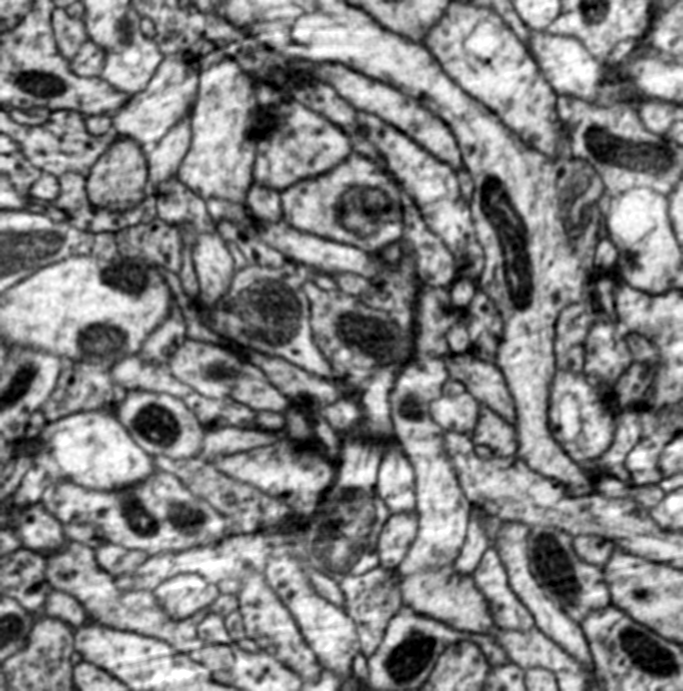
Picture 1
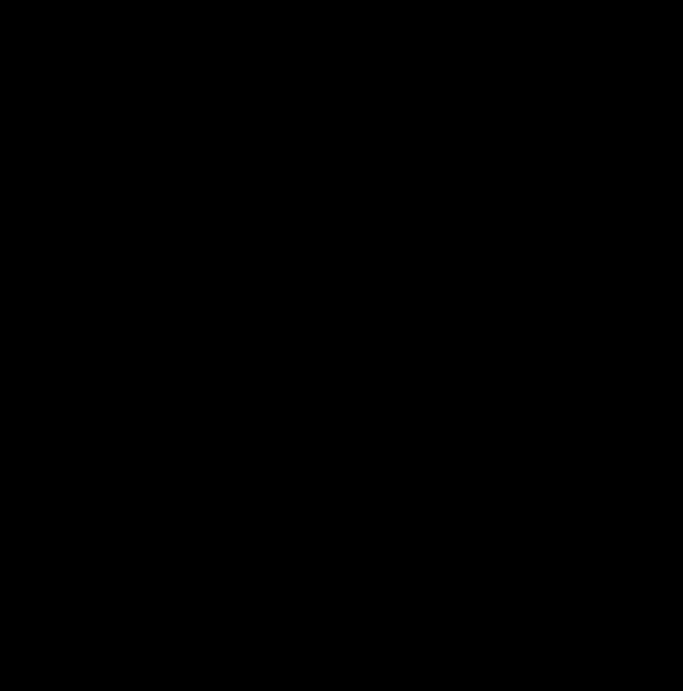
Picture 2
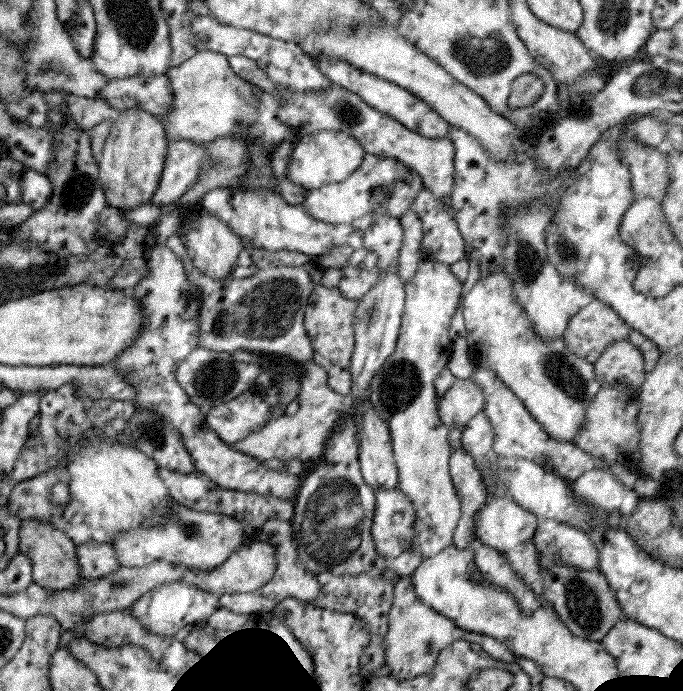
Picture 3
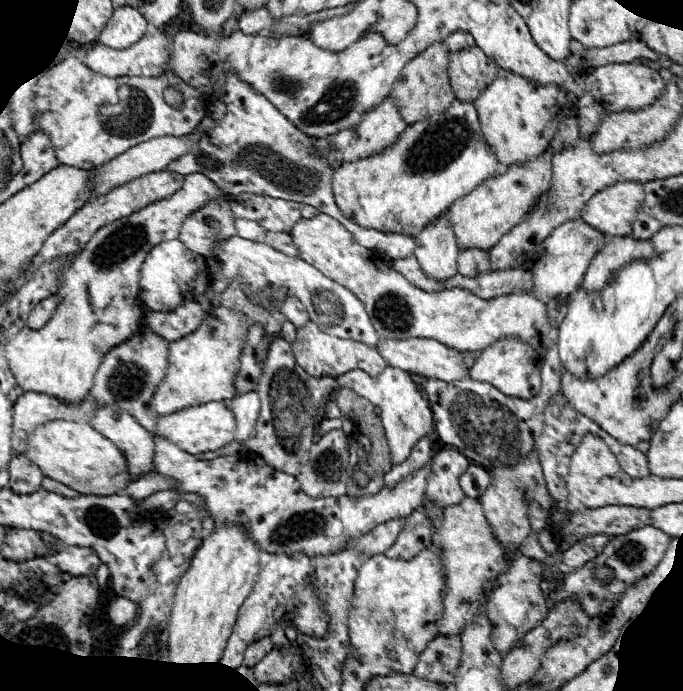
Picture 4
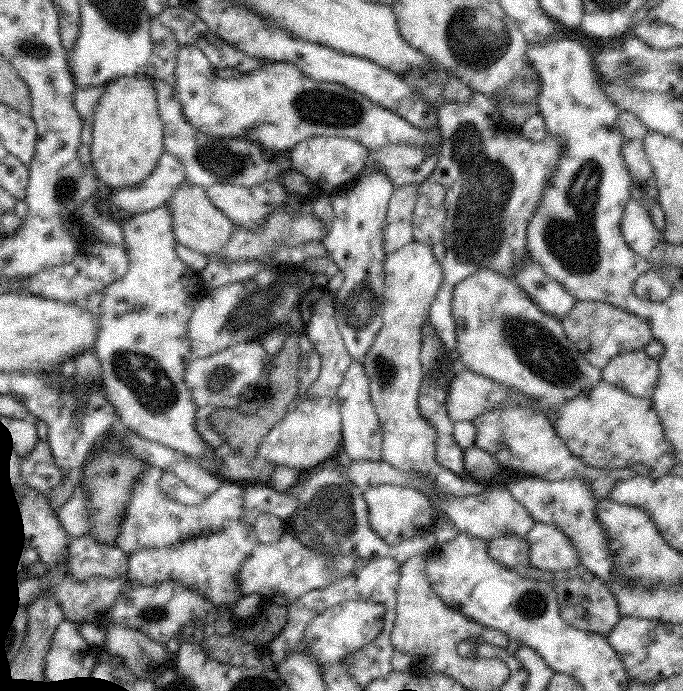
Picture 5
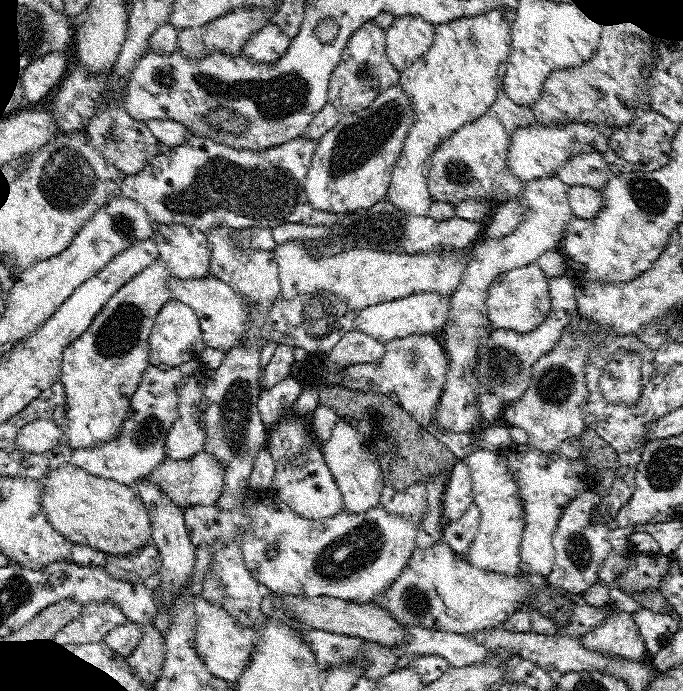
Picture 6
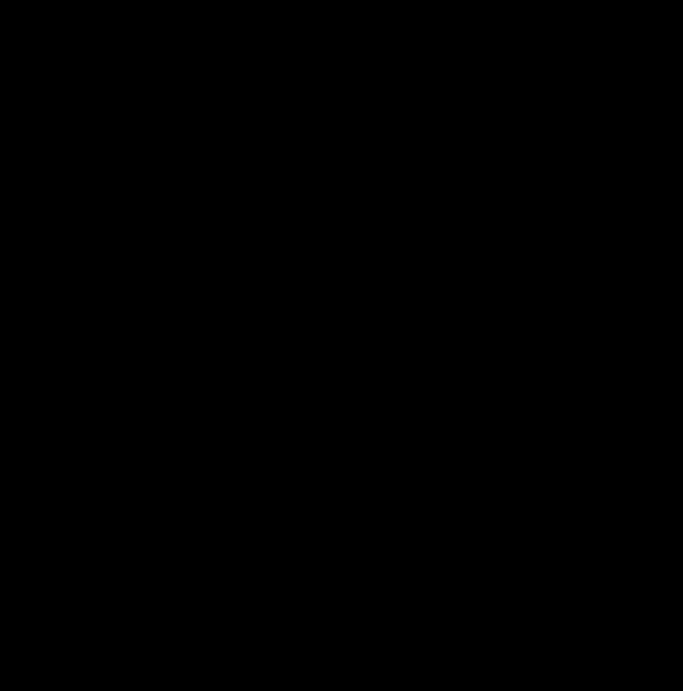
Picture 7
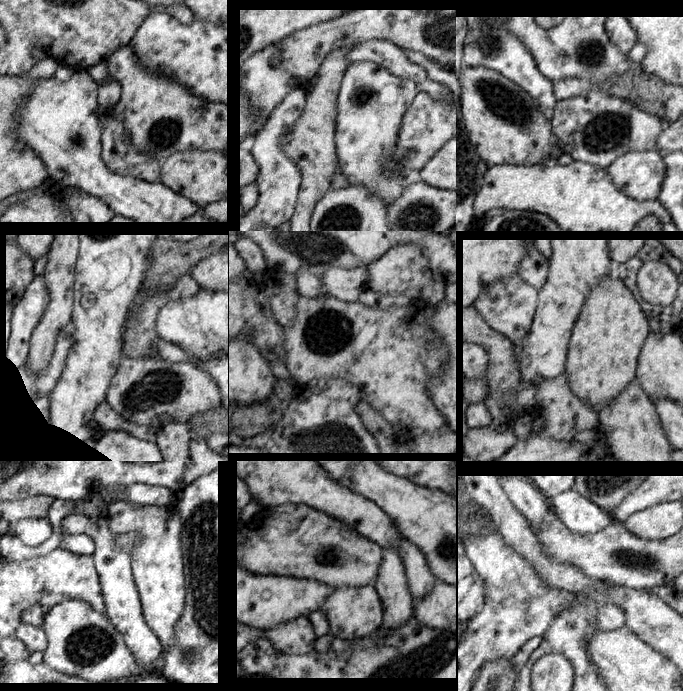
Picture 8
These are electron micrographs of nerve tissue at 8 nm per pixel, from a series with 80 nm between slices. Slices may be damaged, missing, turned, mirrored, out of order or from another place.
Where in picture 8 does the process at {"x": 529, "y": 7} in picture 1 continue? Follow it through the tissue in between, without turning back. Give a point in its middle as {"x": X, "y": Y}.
{"x": 576, "y": 512}

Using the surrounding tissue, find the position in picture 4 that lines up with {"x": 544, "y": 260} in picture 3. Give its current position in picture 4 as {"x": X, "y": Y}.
{"x": 333, "y": 133}

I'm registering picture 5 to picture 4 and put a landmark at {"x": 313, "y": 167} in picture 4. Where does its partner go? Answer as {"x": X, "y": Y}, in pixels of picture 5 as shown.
{"x": 492, "y": 242}

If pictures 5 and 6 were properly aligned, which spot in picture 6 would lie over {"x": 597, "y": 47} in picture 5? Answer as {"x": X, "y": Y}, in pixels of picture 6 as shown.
{"x": 83, "y": 49}

